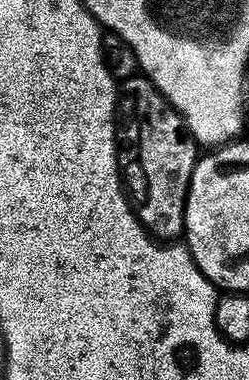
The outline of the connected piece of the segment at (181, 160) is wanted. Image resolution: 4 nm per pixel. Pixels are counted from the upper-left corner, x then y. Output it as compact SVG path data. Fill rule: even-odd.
M135 75L121 82L120 93L126 100L137 99L139 113L146 117L146 133L140 137L140 172L147 186L164 185L174 189L174 203L186 203L191 179L200 158L199 144L195 143L186 129L185 119L166 98L152 85L150 79Z

